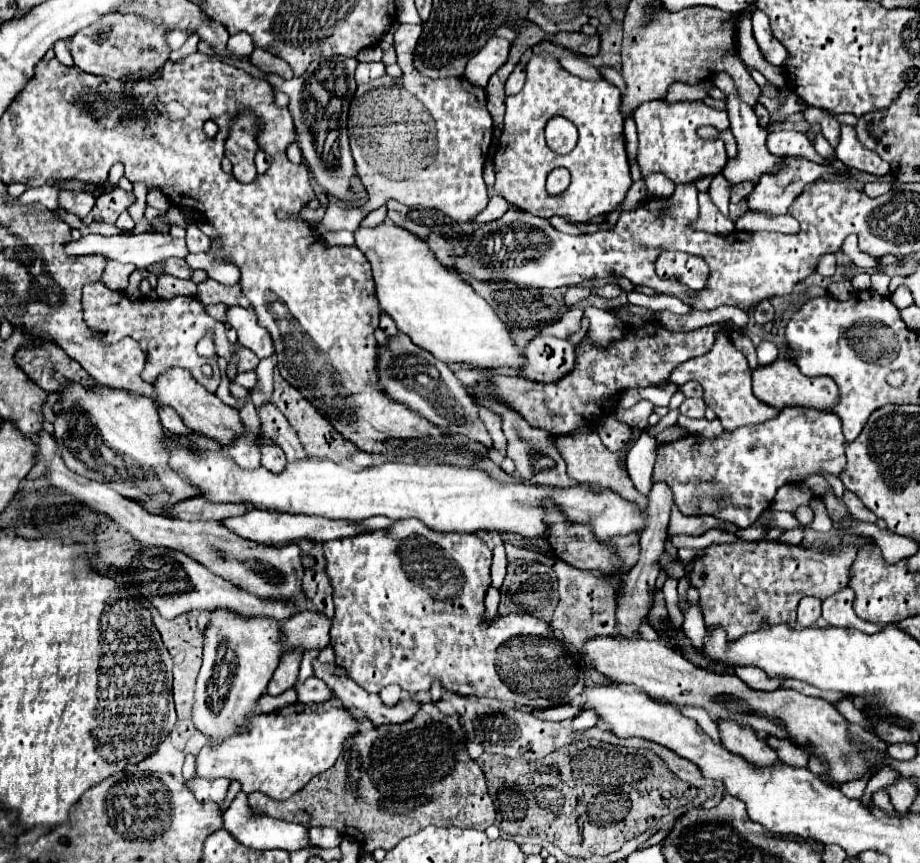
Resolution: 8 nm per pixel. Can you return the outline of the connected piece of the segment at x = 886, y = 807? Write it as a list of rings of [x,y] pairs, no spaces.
[[[879,789],[879,791],[875,791],[875,793],[871,795],[871,803],[873,803],[875,807],[883,809],[885,813],[897,815],[897,813],[895,813],[895,809],[893,809],[893,805],[891,805],[891,803],[889,803],[889,799],[887,799],[887,791],[885,791],[885,789]]]

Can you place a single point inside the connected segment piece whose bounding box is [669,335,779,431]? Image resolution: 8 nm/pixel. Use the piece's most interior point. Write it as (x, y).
(723, 373)

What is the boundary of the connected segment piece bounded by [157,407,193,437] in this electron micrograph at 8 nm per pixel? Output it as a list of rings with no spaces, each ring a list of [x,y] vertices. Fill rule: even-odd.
[[[159,407],[157,411],[159,411],[161,425],[163,425],[167,431],[171,431],[171,433],[175,433],[175,435],[179,435],[179,437],[185,437],[185,435],[191,435],[191,433],[193,433],[193,429],[189,429],[189,427],[183,423],[183,419],[179,417],[179,413],[175,413],[175,409],[171,409],[171,407]]]

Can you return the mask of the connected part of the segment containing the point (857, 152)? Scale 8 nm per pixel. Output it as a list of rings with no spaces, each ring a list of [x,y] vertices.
[[[841,125],[841,139],[839,139],[835,153],[837,153],[837,159],[843,161],[851,169],[871,173],[871,175],[889,173],[887,161],[883,161],[875,151],[865,149],[857,139],[855,127],[851,127],[851,125]]]

